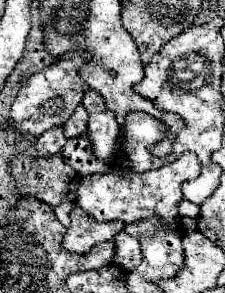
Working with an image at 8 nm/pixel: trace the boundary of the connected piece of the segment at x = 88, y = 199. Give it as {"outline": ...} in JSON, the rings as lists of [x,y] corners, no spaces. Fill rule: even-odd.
{"outline":[[[184,152],[172,164],[162,166],[152,172],[134,174],[126,168],[114,168],[110,174],[94,174],[82,178],[78,186],[78,206],[88,212],[96,222],[120,220],[124,224],[140,222],[140,218],[168,218],[168,222],[180,220],[178,202],[182,200],[180,184],[200,176],[200,162],[196,154]]]}

